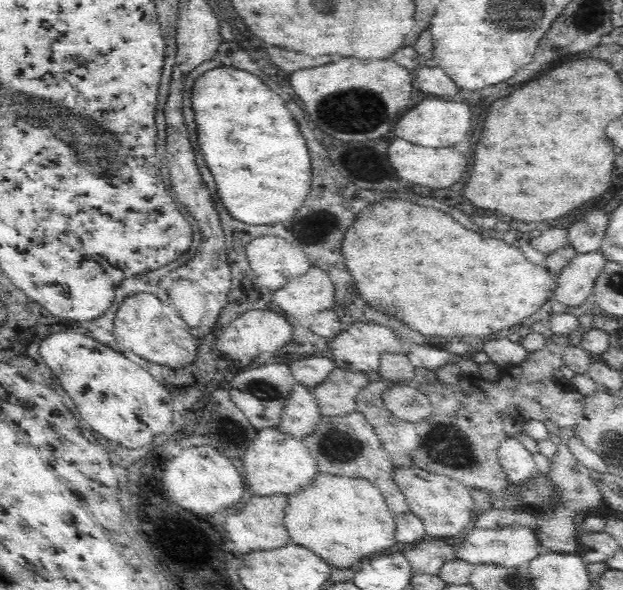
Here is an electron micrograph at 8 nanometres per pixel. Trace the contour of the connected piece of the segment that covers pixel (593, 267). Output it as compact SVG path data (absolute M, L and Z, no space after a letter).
M600 250L574 256L560 272L552 298L566 306L582 306L591 299L596 278L606 261Z

